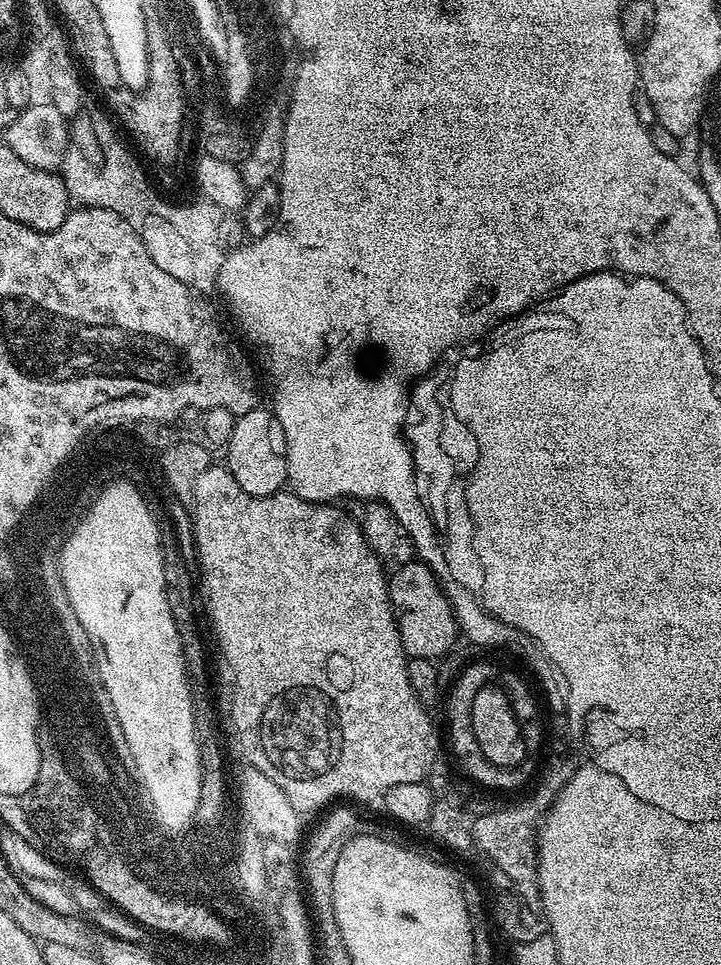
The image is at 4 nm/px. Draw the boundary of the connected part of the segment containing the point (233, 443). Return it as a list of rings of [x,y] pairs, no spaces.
[[[258,406],[236,418],[234,434],[226,445],[226,467],[234,482],[251,496],[269,496],[288,484],[290,458],[286,454],[286,438],[276,415],[267,407]]]

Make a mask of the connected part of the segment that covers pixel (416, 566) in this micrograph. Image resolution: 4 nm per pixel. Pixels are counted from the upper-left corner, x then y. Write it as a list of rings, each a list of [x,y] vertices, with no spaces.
[[[422,562],[401,564],[395,570],[397,572],[391,573],[388,581],[388,593],[396,611],[396,625],[404,651],[409,657],[435,661],[436,656],[446,655],[455,646],[456,636],[458,640],[456,614],[448,601],[447,591]]]

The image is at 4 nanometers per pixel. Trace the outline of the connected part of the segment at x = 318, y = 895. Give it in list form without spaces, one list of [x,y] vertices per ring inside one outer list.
[[[338,804],[331,807],[318,826],[305,837],[301,852],[300,866],[302,869],[302,878],[309,884],[309,890],[312,894],[312,904],[315,909],[315,919],[318,920],[314,925],[317,939],[321,945],[330,944],[332,936],[334,938],[343,938],[341,931],[338,930],[338,918],[334,914],[333,906],[333,876],[334,868],[338,864],[338,857],[342,854],[345,844],[355,836],[363,835],[366,831],[365,822],[346,804]]]

